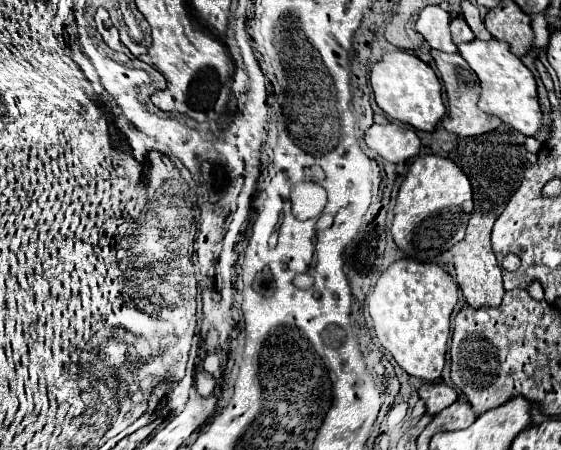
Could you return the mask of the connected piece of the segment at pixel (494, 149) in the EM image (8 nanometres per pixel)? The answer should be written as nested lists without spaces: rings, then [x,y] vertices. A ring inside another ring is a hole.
[[[501,125],[499,129],[487,135],[459,139],[457,157],[453,161],[465,171],[465,175],[469,177],[473,185],[475,207],[473,207],[463,241],[459,241],[451,251],[453,251],[457,283],[465,295],[465,301],[471,307],[487,307],[487,305],[497,307],[505,293],[503,281],[501,281],[501,269],[491,249],[491,227],[495,219],[501,215],[501,211],[505,209],[511,195],[517,191],[519,181],[523,177],[525,163],[527,163],[527,151],[523,145],[525,139],[527,137],[519,135],[515,129],[507,125]]]

